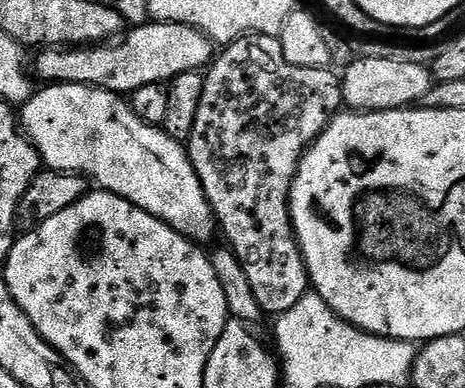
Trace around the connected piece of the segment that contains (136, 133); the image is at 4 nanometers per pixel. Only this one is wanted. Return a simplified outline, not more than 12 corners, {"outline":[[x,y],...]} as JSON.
{"outline":[[88,84],[19,123],[72,172],[198,245],[218,235],[186,145]]}

